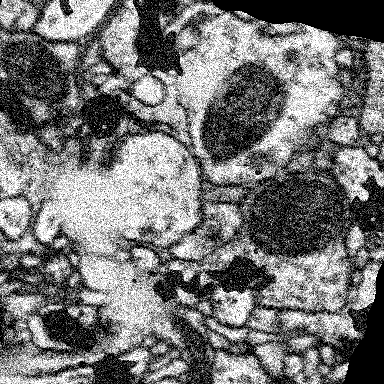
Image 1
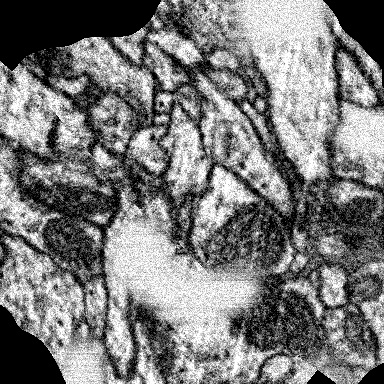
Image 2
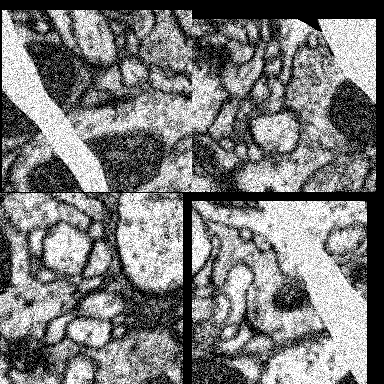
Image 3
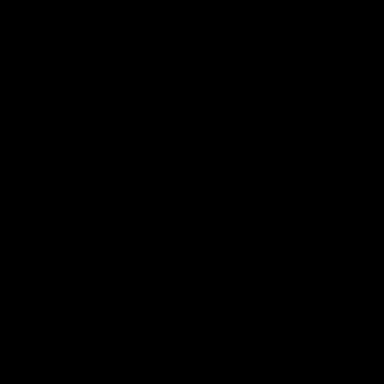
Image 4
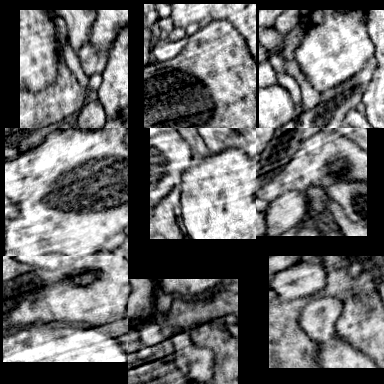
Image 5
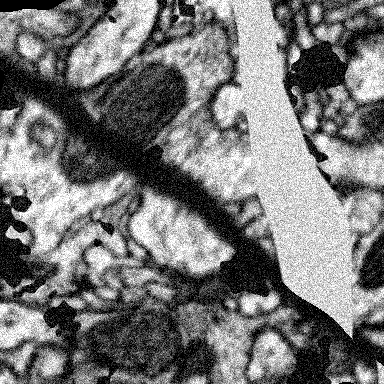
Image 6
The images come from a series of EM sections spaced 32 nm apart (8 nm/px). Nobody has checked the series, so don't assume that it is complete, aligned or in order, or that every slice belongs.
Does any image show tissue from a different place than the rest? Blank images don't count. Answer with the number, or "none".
2

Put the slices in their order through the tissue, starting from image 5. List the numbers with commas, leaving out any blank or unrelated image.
5, 1, 3, 6

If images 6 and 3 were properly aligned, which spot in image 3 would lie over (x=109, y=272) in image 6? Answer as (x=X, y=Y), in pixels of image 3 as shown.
(x=228, y=303)

